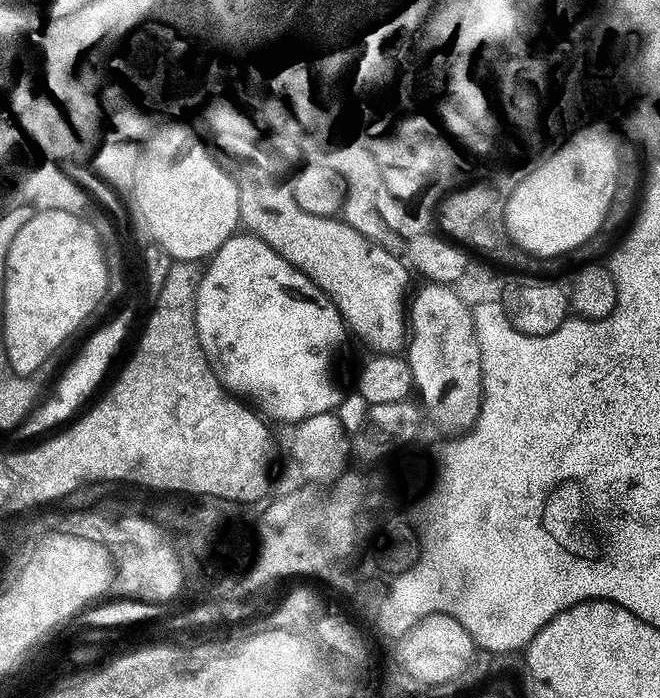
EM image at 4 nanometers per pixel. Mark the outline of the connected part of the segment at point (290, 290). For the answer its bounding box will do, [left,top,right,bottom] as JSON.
[194,234,346,426]

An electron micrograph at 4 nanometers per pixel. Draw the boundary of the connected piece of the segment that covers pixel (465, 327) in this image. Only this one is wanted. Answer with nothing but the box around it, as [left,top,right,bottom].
[404,283,481,438]

